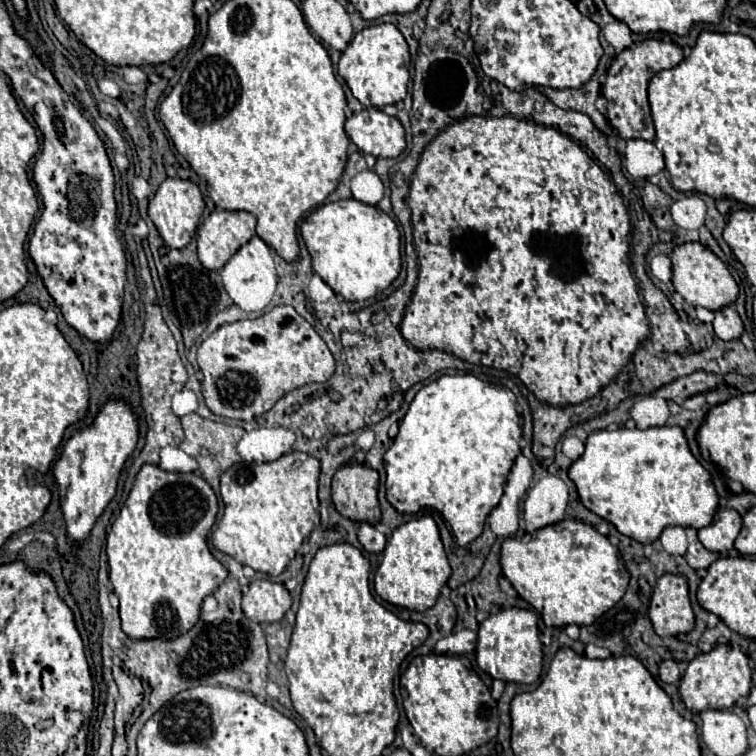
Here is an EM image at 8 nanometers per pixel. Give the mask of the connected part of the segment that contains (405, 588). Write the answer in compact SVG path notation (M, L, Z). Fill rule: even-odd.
M421 515L405 525L399 525L383 551L383 561L375 573L375 591L377 595L399 607L407 607L409 611L425 611L437 603L441 587L451 577L451 567L439 537L437 523L429 515Z

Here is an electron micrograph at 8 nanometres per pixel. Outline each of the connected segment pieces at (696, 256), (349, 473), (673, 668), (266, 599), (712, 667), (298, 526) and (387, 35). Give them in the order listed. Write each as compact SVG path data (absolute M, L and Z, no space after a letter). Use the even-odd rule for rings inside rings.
M685 243L673 249L671 253L673 261L673 285L675 291L693 307L705 307L709 311L719 311L719 307L725 307L729 303L735 303L739 295L739 287L725 267L725 263L705 245L701 243Z
M357 461L347 463L333 477L333 503L343 517L377 525L381 521L377 487L379 473L375 469Z
M673 659L661 661L661 665L659 665L659 679L663 683L677 683L679 677L681 677L681 673L679 673L677 661L673 661Z
M267 579L253 581L249 591L243 595L243 613L247 619L267 625L283 619L283 615L291 609L291 595L281 583L273 583Z
M719 645L709 653L701 653L697 655L689 667L685 669L683 677L681 677L681 699L685 703L685 707L701 713L707 709L729 709L733 707L739 699L749 695L751 689L751 665L749 665L749 657L745 653L741 653L739 649L731 647L731 645Z
M287 453L271 463L235 463L221 475L225 509L211 533L212 544L241 565L281 575L295 559L303 539L320 525L317 501L319 461L309 453Z
M383 23L361 29L353 37L349 47L341 53L337 73L345 79L351 93L359 99L361 105L381 109L405 99L409 83L409 61L409 47L403 39L403 33L395 25Z

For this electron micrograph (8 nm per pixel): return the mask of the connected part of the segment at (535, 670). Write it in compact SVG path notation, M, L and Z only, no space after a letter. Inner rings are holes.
M511 607L511 609L501 609L499 613L487 617L479 625L479 641L475 655L477 655L477 665L493 679L535 683L543 669L543 645L539 641L535 611Z

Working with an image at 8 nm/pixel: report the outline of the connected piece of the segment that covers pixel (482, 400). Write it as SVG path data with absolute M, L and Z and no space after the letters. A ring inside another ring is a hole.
M443 375L415 395L393 445L385 453L387 499L399 513L419 513L425 507L441 511L453 529L455 543L467 545L481 535L487 515L497 507L507 473L521 453L519 443L521 427L511 389L485 385L473 375Z

